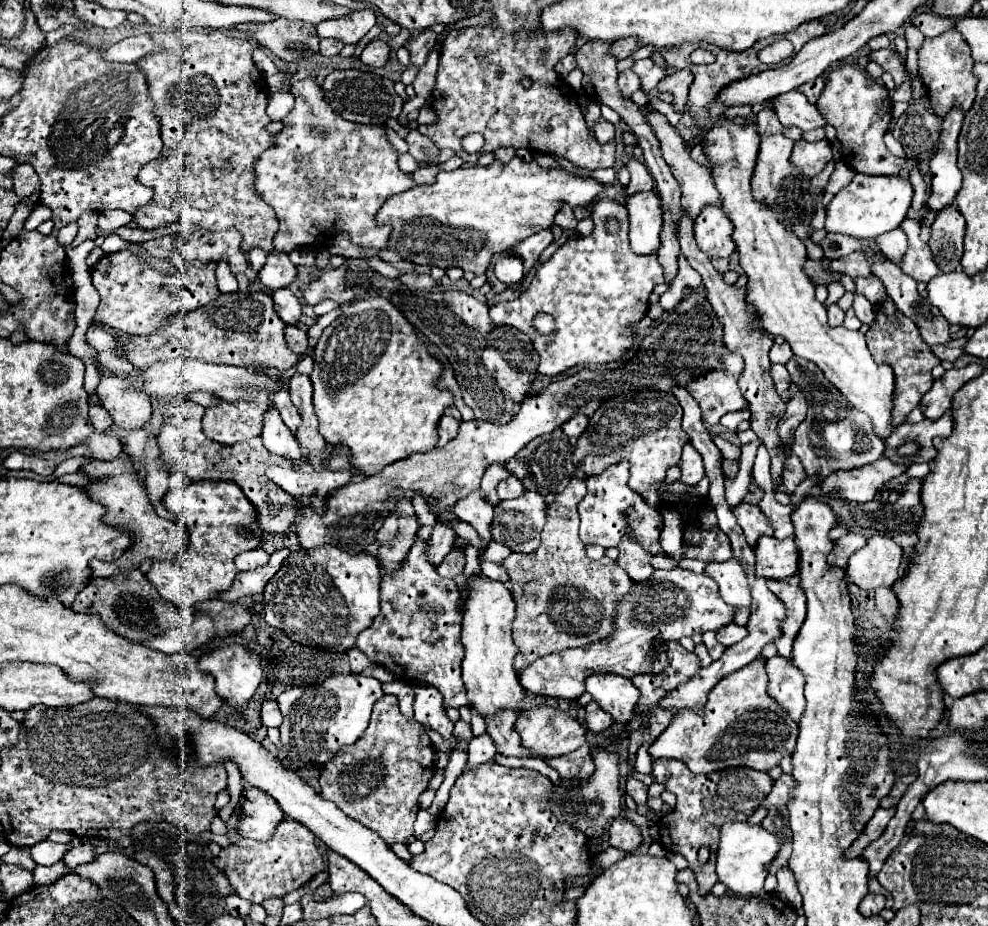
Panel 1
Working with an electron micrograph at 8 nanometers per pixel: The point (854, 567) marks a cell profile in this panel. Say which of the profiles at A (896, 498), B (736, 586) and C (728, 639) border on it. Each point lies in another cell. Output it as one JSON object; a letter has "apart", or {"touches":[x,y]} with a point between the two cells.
{"A":{"touches":[886,535]},"B":"apart","C":"apart"}

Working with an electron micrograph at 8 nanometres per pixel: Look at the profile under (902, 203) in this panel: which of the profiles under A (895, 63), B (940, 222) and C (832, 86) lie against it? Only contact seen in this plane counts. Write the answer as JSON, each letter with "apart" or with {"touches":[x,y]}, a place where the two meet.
{"A":"apart","B":"apart","C":{"touches":[879,175]}}

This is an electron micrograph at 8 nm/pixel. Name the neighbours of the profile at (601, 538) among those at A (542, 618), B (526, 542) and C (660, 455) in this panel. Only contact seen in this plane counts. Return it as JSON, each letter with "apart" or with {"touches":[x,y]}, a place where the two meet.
{"A":{"touches":[579,514]},"B":"apart","C":{"touches":[628,480]}}

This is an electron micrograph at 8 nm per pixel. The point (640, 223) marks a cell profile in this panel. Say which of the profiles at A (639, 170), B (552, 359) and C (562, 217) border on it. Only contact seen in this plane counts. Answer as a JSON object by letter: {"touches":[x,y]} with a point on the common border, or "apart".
{"A":{"touches":[639,190]},"B":{"touches":[629,236]},"C":"apart"}

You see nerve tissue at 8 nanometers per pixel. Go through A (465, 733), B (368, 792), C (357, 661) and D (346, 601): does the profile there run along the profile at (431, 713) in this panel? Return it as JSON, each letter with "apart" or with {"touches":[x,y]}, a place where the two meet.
{"A":{"touches":[453,735]},"B":{"touches":[420,722]},"C":"apart","D":"apart"}

